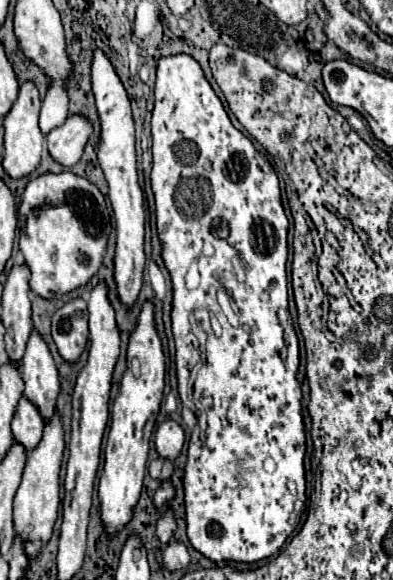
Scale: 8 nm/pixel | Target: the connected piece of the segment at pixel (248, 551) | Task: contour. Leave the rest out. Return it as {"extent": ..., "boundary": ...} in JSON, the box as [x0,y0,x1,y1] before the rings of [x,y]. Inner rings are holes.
{"extent":[151,54,307,564],"boundary":[[[187,54],[165,56],[157,62],[151,134],[151,188],[155,194],[157,234],[161,240],[161,258],[171,274],[173,286],[171,330],[177,348],[177,388],[183,406],[199,420],[189,440],[189,460],[183,478],[187,536],[193,548],[213,562],[253,564],[279,552],[297,528],[299,518],[295,504],[305,504],[307,500],[303,468],[305,426],[301,416],[301,386],[297,380],[300,349],[287,310],[287,234],[290,223],[283,212],[279,180],[269,160],[231,124],[221,100],[205,80],[201,66]],[[185,184],[191,190],[189,202],[185,198]],[[221,287],[239,306],[237,328],[231,326],[217,303],[216,293]],[[199,306],[209,307],[219,320],[223,329],[221,338],[211,332],[207,336],[201,332],[197,322],[189,322],[193,308]]]}

